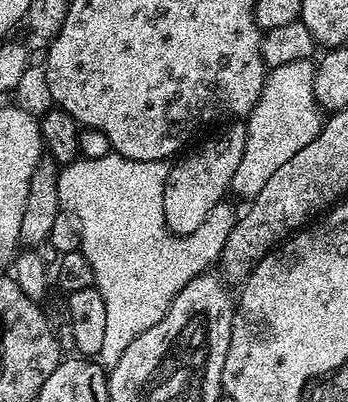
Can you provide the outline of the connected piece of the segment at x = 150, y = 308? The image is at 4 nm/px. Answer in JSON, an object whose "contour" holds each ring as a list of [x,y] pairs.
{"contour":[[[111,152],[103,159],[91,159],[90,161],[78,159],[72,161],[70,165],[64,166],[57,174],[57,186],[59,187],[62,210],[69,212],[70,209],[77,216],[78,223],[81,224],[81,245],[79,245],[79,249],[91,263],[93,284],[99,291],[99,295],[103,295],[103,303],[107,306],[107,331],[103,338],[103,351],[99,355],[102,366],[112,367],[115,363],[119,363],[119,359],[123,356],[123,351],[127,351],[127,347],[131,347],[131,343],[135,343],[135,339],[139,339],[139,335],[143,335],[143,331],[147,331],[147,327],[155,327],[155,323],[159,323],[159,319],[163,319],[163,315],[167,315],[175,295],[179,295],[179,291],[183,287],[187,287],[187,283],[191,283],[191,279],[195,279],[201,273],[210,272],[220,262],[221,252],[227,243],[227,235],[231,235],[231,231],[237,222],[238,210],[233,210],[229,206],[230,202],[223,200],[215,207],[211,207],[211,215],[207,215],[205,222],[200,227],[195,227],[195,231],[191,231],[191,235],[178,237],[176,233],[172,233],[167,227],[165,216],[163,215],[163,191],[165,190],[170,170],[170,166],[165,161],[136,161]]]}

